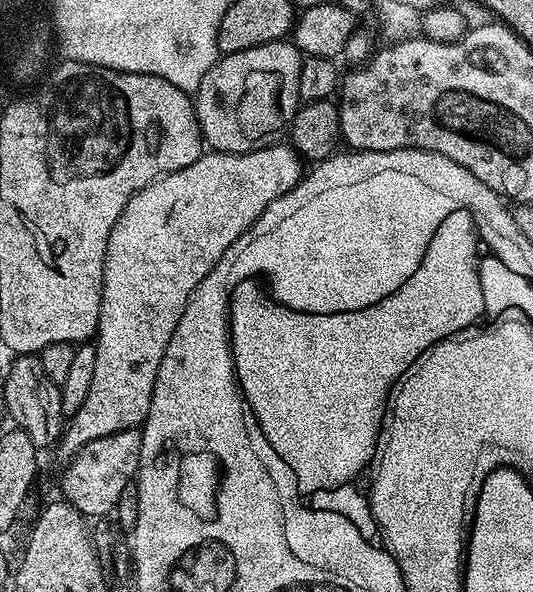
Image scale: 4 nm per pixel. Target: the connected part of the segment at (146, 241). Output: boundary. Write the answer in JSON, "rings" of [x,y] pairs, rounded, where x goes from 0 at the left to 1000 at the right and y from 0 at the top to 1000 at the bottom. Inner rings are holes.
{"rings":[[[531,238],[480,255],[435,258],[398,253],[375,262],[362,279],[347,279],[347,285],[289,302],[248,333],[242,346],[235,346],[227,367],[220,367],[220,380],[212,380],[212,394],[205,394],[197,427],[174,640],[158,682],[131,703],[101,757],[105,784],[126,785],[171,745],[227,726],[259,723],[276,709],[295,623],[302,617],[302,603],[310,603],[310,583],[317,583],[340,542],[340,529],[347,529],[351,503],[370,481],[377,481],[377,475],[385,475],[400,448],[415,441],[422,421],[430,421],[445,400],[458,397],[482,367],[520,340],[520,333],[553,318],[570,294],[570,270],[553,250]]]}

